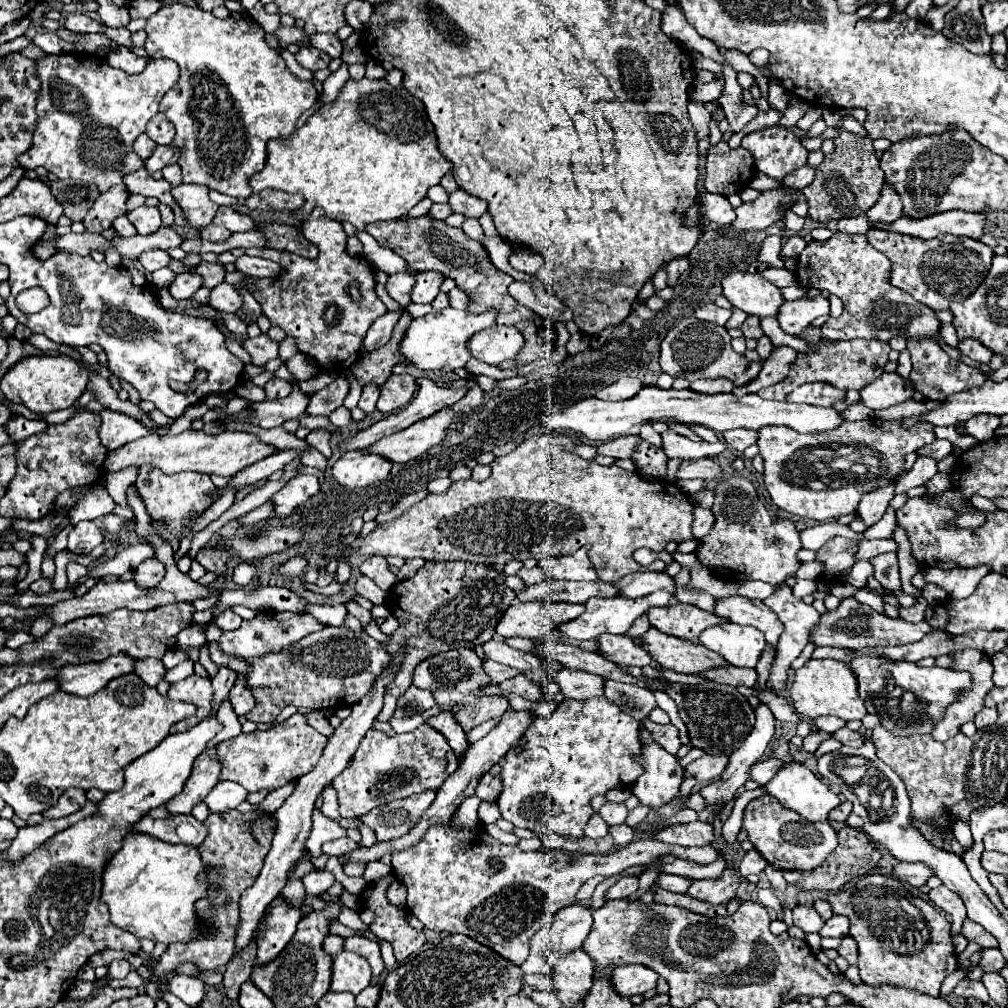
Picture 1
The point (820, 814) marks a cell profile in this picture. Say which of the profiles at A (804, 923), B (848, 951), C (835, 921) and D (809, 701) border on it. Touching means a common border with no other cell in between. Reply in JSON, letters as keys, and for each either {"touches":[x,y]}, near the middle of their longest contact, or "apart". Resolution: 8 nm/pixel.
{"A":"apart","B":"apart","C":"apart","D":"apart"}

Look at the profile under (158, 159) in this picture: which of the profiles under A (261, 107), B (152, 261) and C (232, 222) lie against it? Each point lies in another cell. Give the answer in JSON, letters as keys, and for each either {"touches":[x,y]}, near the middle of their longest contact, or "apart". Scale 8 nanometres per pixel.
{"A":{"touches":[180,151]},"B":"apart","C":"apart"}

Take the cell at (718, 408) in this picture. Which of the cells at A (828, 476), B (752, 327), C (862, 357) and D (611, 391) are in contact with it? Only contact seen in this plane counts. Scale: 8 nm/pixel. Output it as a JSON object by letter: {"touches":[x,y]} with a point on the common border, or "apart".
{"A":{"touches":[799,431]},"B":"apart","C":{"touches":[769,398]},"D":{"touches":[620,400]}}

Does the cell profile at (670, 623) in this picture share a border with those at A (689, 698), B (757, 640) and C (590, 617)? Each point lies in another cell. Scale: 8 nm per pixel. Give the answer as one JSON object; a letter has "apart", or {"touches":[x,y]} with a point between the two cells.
{"A":"apart","B":{"touches":[709,627]},"C":{"touches":[655,606]}}

